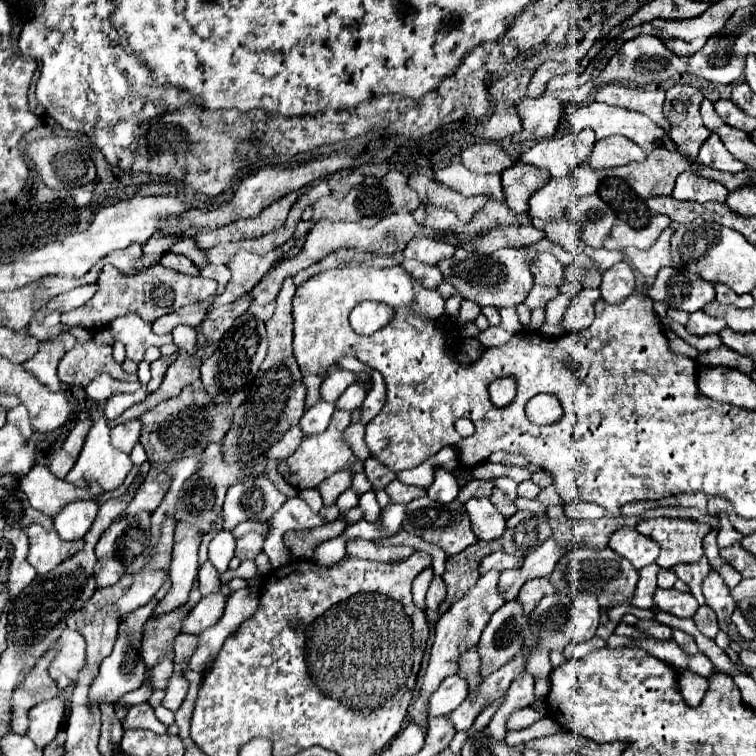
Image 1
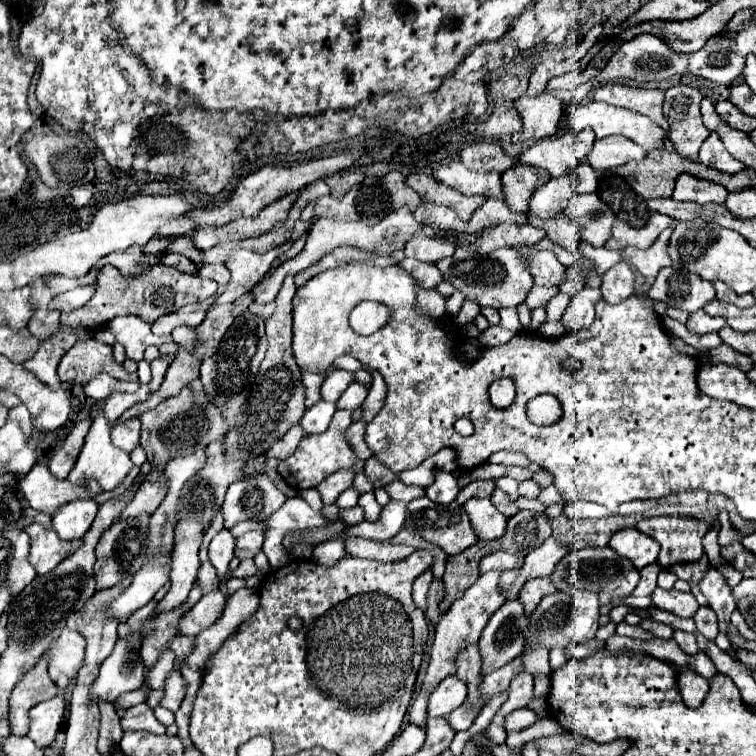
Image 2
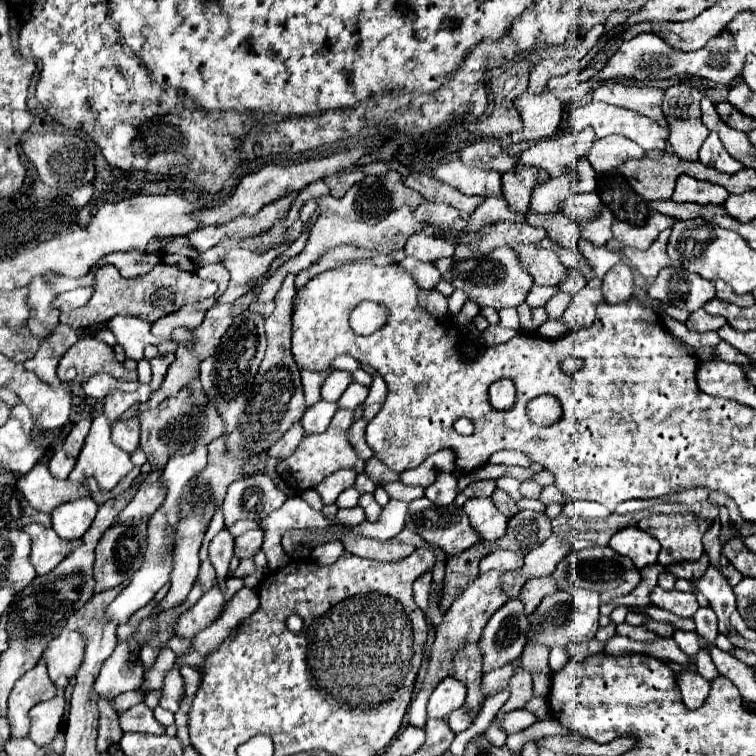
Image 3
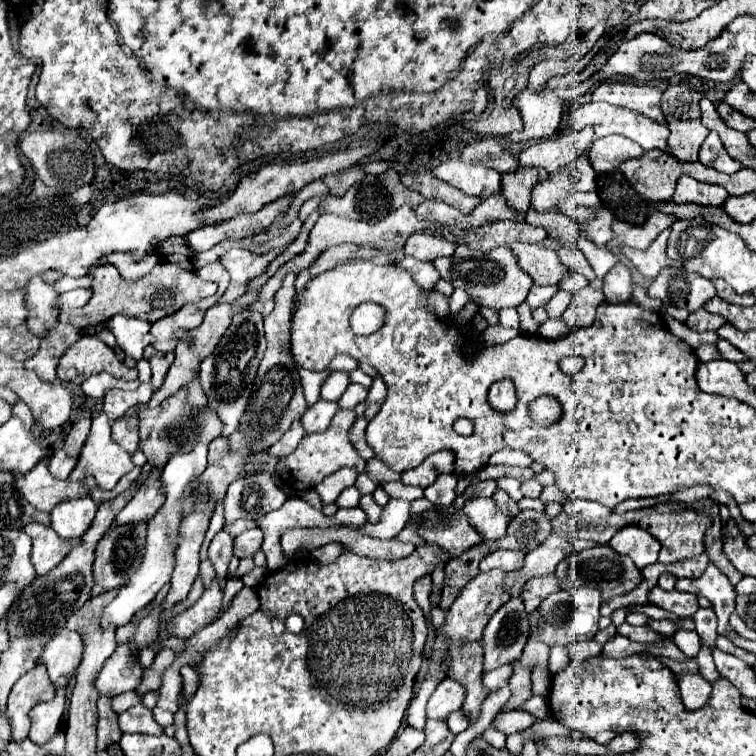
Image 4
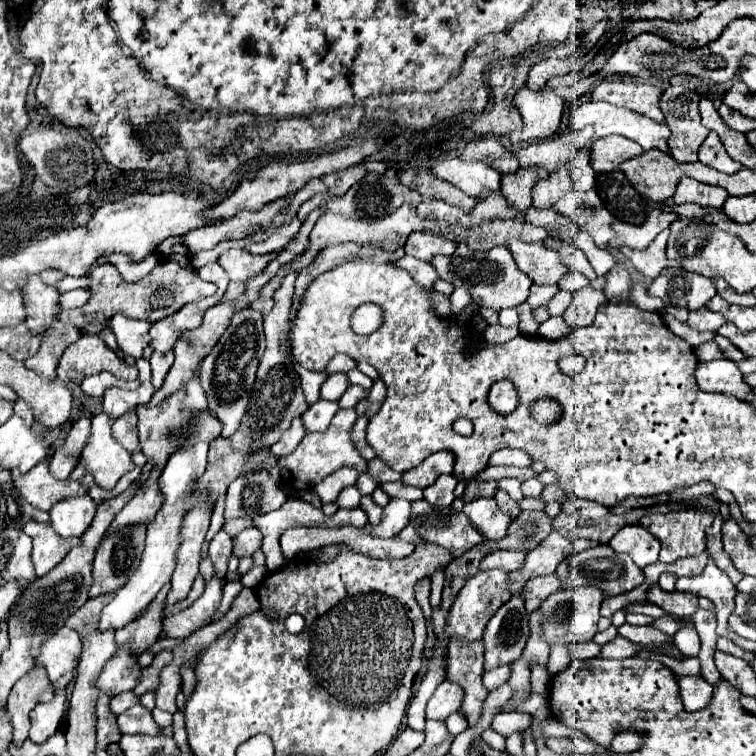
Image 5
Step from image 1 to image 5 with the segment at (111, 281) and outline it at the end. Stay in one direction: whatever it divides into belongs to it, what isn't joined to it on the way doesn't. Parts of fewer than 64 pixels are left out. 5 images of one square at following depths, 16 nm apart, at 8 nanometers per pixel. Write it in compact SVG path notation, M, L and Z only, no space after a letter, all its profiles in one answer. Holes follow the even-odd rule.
M160 262L154 266L154 270L144 276L138 282L126 282L120 278L118 270L112 264L94 264L88 270L88 276L92 280L90 290L92 290L92 298L88 300L88 304L84 304L84 308L76 308L76 310L68 310L68 312L60 312L58 320L62 322L70 322L76 328L84 328L86 324L94 322L94 320L108 320L114 314L124 314L128 318L136 318L136 320L146 320L146 322L156 322L162 320L174 312L178 312L184 304L188 302L198 302L206 296L212 296L216 292L216 284L212 282L204 282L200 280L200 276L196 274L196 270L188 270L178 266L176 262Z

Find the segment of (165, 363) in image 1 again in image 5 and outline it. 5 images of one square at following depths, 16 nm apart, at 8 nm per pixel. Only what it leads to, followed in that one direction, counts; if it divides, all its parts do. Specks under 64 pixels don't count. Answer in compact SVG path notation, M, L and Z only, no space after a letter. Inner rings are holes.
M154 352L150 358L150 366L152 366L152 386L154 390L158 390L170 370L174 362L174 354L172 352Z

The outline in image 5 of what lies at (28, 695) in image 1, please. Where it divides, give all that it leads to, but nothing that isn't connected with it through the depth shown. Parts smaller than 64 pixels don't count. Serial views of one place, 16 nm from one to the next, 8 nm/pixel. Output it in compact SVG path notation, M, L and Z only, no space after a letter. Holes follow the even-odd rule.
M36 666L32 668L26 676L22 676L10 696L8 696L8 716L10 716L10 724L14 728L14 740L16 744L22 744L22 740L28 738L28 730L30 730L30 718L28 712L44 702L44 700L52 700L54 698L54 686L48 680L48 674L44 672L44 668Z

